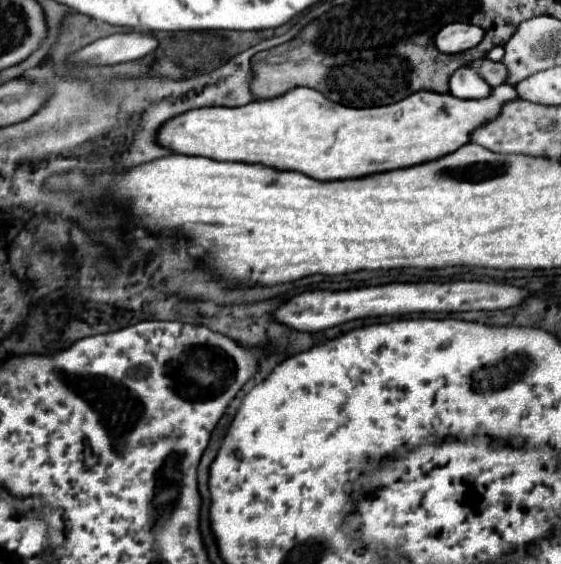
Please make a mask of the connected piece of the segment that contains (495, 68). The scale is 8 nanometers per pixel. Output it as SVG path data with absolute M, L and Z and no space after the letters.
M484 57L484 59L476 59L476 61L466 63L466 67L472 67L492 87L504 83L504 65L502 63L496 63L496 61L490 61Z

